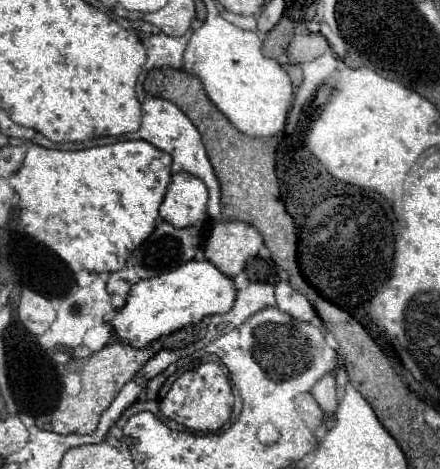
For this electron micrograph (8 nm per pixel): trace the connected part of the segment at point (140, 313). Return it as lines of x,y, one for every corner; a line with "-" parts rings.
189,260
183,266
161,276
137,282
127,298
127,304
109,322
119,342
135,348
145,348
149,342
177,332
183,326
195,324
211,314
227,314
237,298
237,288
231,278
217,270
209,260

